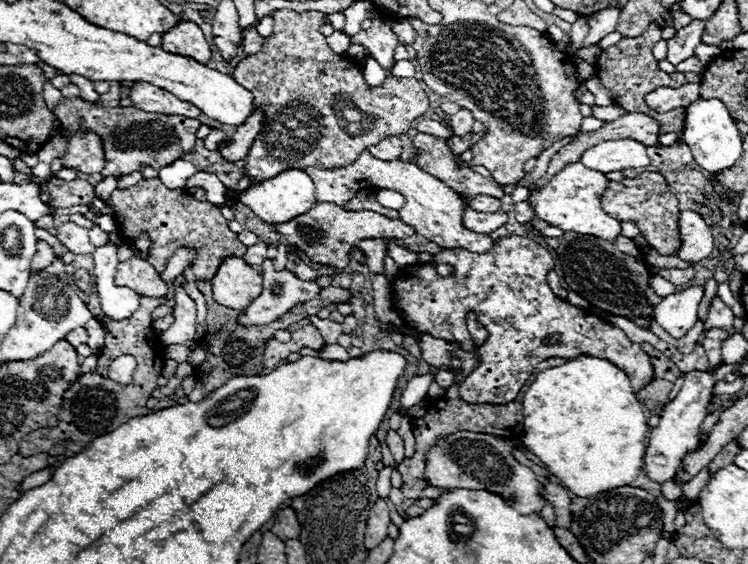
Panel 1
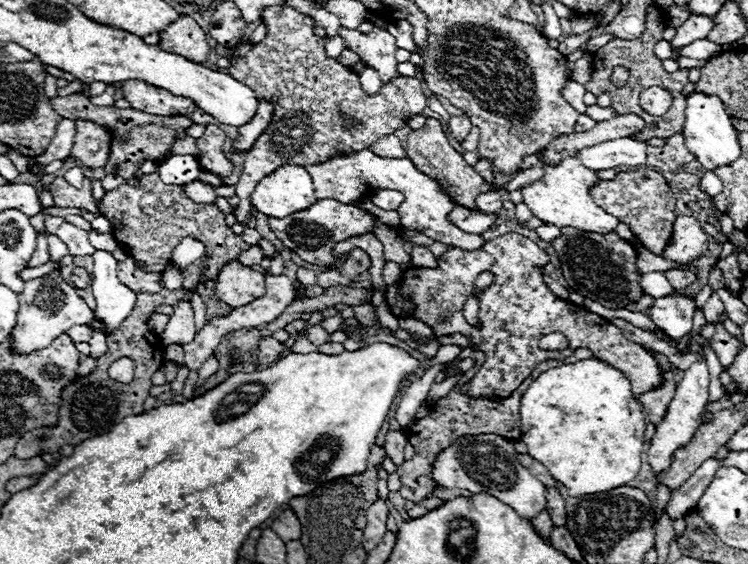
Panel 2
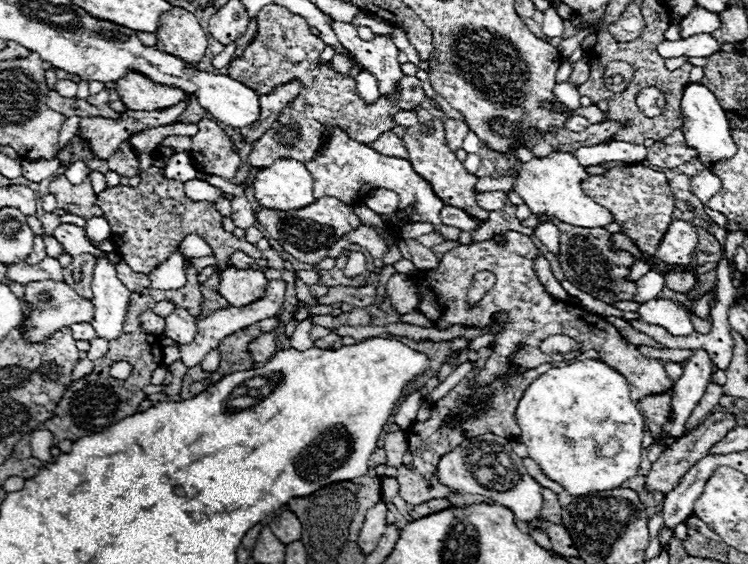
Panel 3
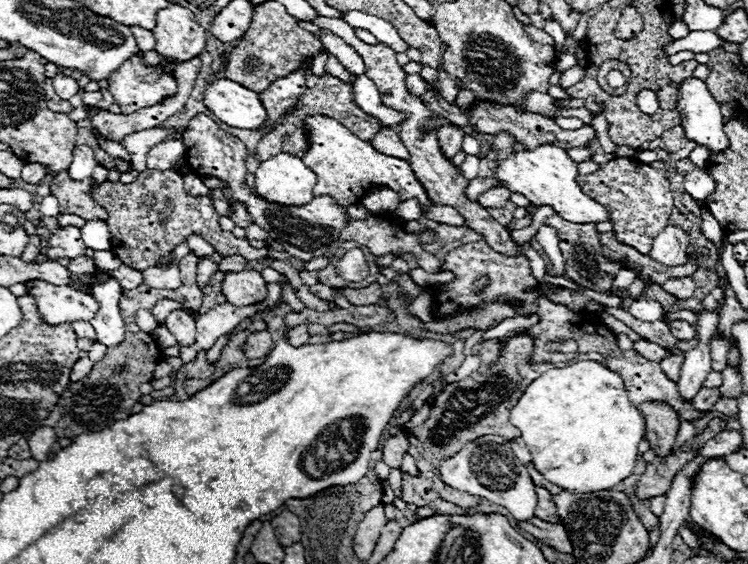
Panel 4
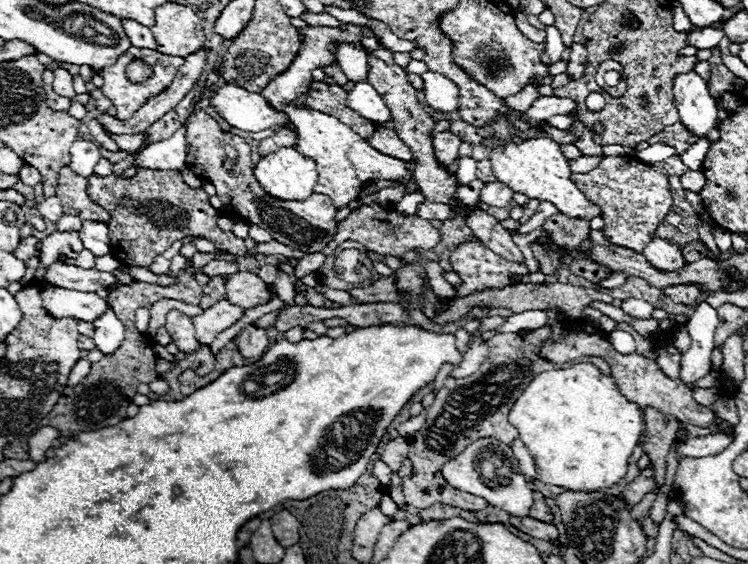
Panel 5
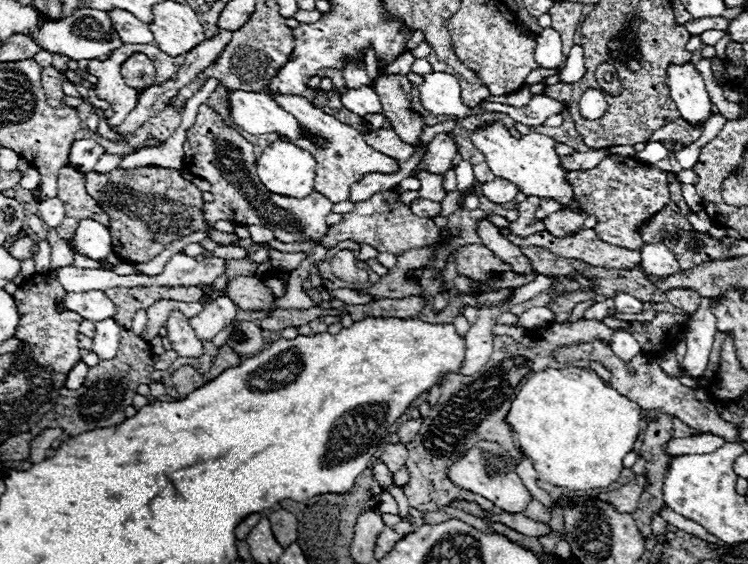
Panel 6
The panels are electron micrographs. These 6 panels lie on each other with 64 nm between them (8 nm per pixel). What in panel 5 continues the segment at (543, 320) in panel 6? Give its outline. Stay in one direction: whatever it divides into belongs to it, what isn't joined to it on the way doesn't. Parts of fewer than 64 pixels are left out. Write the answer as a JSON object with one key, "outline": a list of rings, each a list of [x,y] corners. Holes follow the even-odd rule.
{"outline":[[[526,310],[522,314],[514,314],[514,316],[508,316],[506,322],[498,328],[494,328],[496,334],[502,334],[502,332],[532,332],[534,328],[542,328],[546,324],[548,316],[544,314],[544,310]]]}

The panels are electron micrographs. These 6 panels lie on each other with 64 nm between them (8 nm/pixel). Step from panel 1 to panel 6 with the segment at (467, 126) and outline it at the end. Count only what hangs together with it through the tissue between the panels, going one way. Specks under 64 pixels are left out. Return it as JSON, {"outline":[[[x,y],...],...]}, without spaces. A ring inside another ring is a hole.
{"outline":[[[438,134],[428,146],[426,146],[426,154],[422,158],[422,162],[418,164],[418,168],[414,172],[418,172],[420,168],[444,174],[446,170],[450,170],[450,164],[454,160],[458,152],[456,142],[448,136],[448,134]]]}

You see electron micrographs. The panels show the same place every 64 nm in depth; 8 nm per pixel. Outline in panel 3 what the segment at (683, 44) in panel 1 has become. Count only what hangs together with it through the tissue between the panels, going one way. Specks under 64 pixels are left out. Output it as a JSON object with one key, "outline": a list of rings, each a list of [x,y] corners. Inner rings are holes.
{"outline":[[[694,6],[692,12],[680,24],[680,28],[682,28],[680,36],[684,40],[694,34],[712,34],[718,28],[718,24],[720,24],[718,14],[712,14],[712,12],[706,12],[704,8]]]}

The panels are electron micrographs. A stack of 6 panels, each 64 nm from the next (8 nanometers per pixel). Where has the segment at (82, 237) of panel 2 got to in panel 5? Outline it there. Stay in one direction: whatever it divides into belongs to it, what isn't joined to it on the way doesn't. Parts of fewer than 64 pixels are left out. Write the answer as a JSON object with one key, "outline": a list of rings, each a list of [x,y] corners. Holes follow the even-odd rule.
{"outline":[[[70,230],[70,232],[52,232],[50,236],[46,236],[42,242],[40,242],[40,266],[38,266],[38,272],[36,272],[36,280],[44,280],[42,272],[48,264],[56,262],[60,256],[66,256],[66,258],[76,258],[80,252],[84,250],[82,242],[80,242],[80,236],[76,230]],[[111,254],[99,256],[95,258],[95,269],[105,272],[113,272],[120,267],[121,263]]]}

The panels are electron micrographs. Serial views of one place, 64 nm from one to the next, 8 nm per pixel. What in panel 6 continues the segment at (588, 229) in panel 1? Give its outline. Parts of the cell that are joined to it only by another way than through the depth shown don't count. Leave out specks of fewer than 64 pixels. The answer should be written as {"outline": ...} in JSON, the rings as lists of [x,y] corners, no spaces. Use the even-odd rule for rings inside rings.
{"outline":[[[496,122],[492,126],[486,126],[472,136],[472,144],[486,156],[486,164],[490,166],[492,174],[496,178],[504,178],[512,184],[518,184],[516,188],[526,194],[526,196],[536,196],[536,198],[552,198],[556,200],[562,208],[570,210],[580,210],[580,206],[574,200],[572,186],[566,180],[568,170],[560,166],[560,156],[556,154],[554,146],[556,140],[542,136],[542,134],[526,134],[522,138],[512,138],[502,122]]]}

